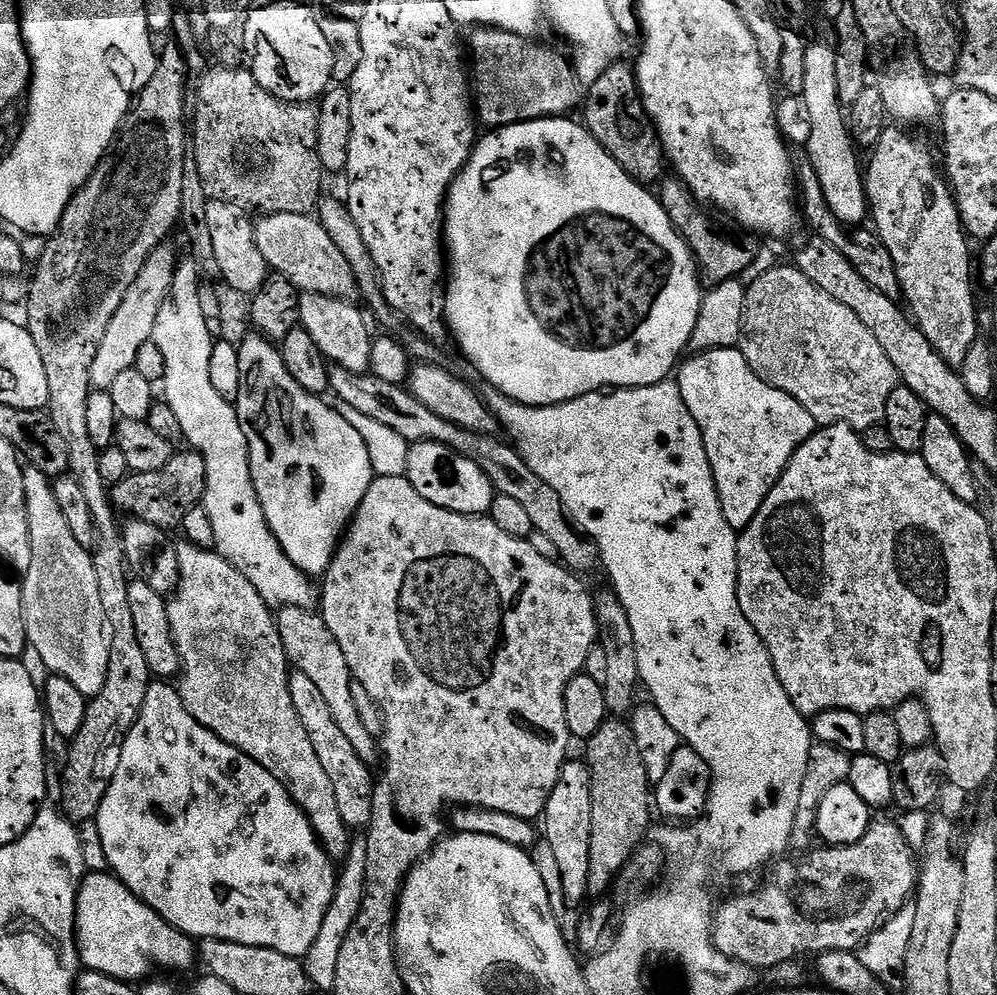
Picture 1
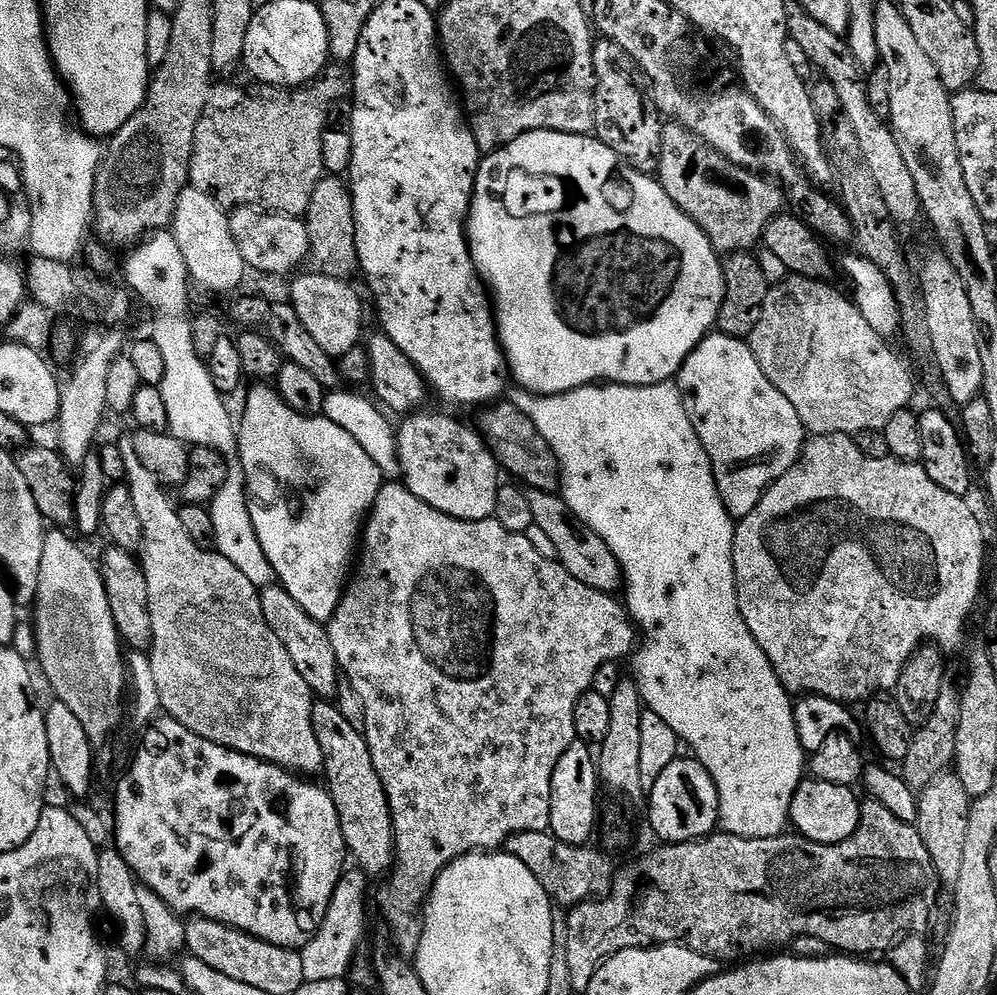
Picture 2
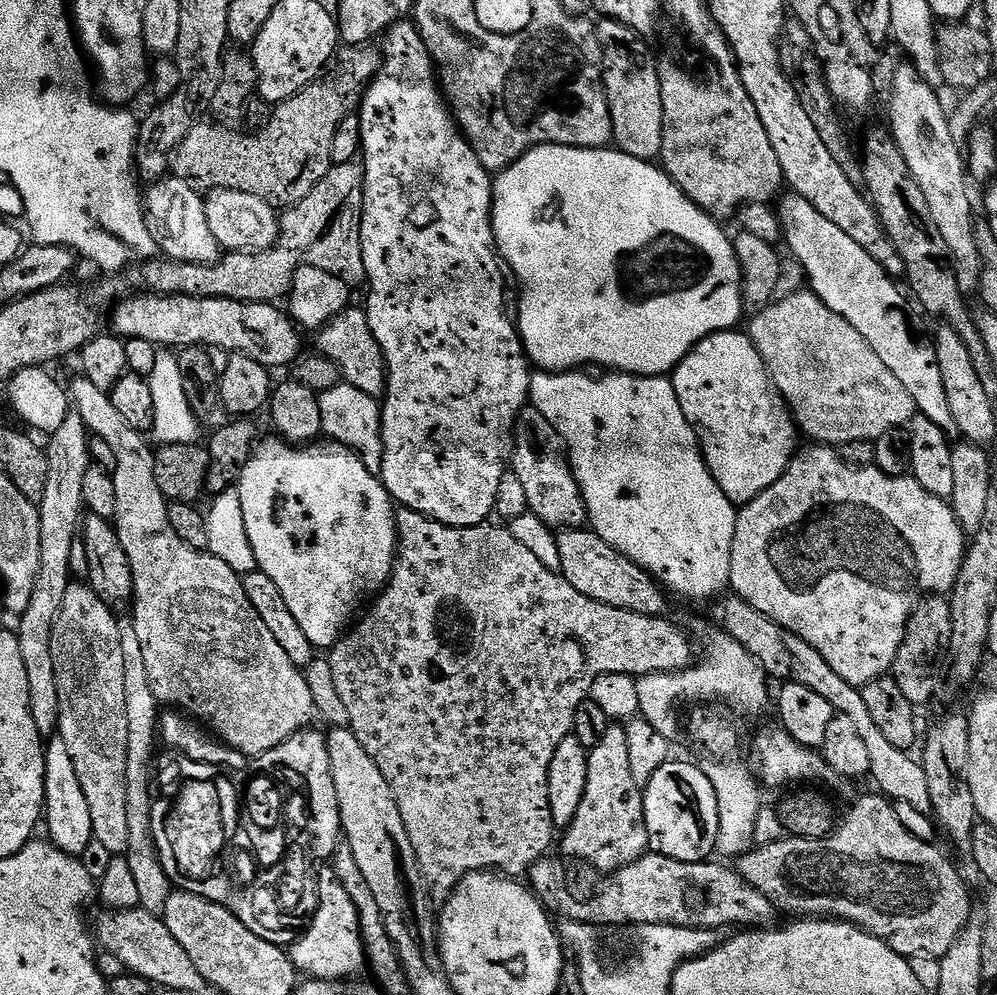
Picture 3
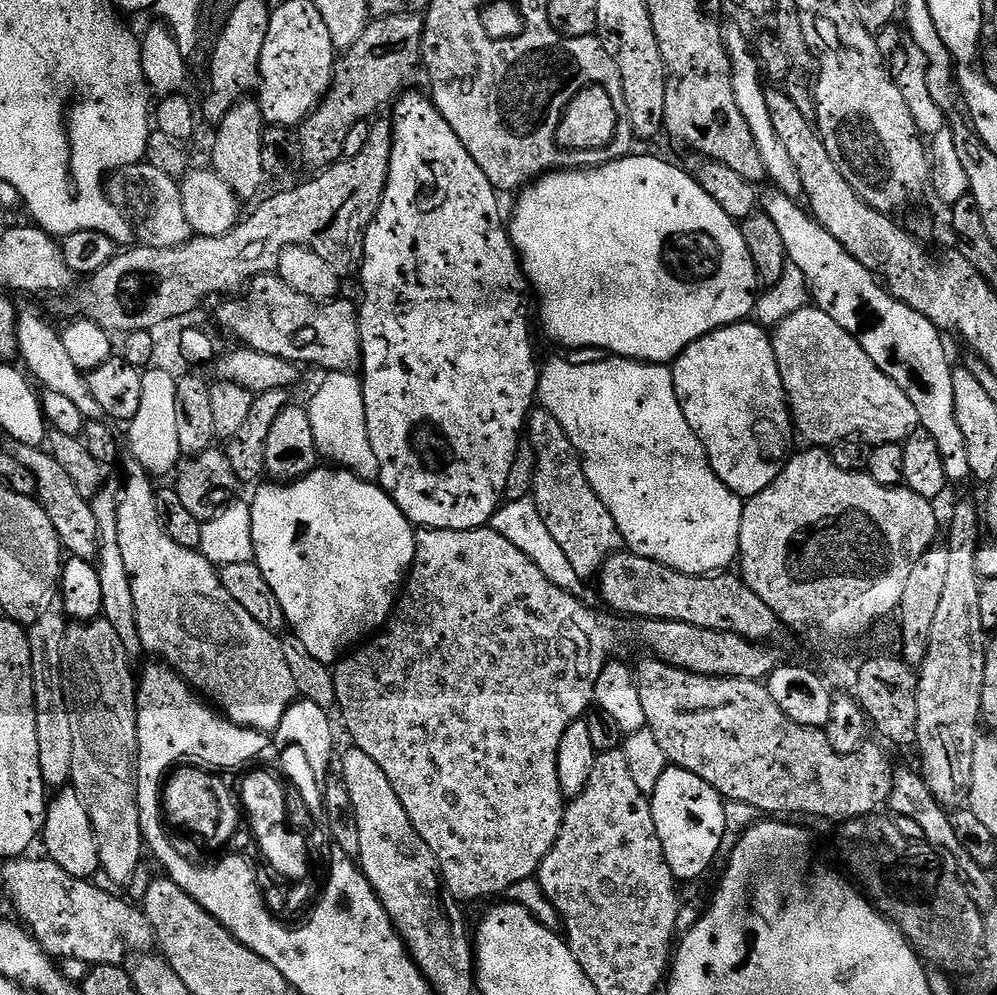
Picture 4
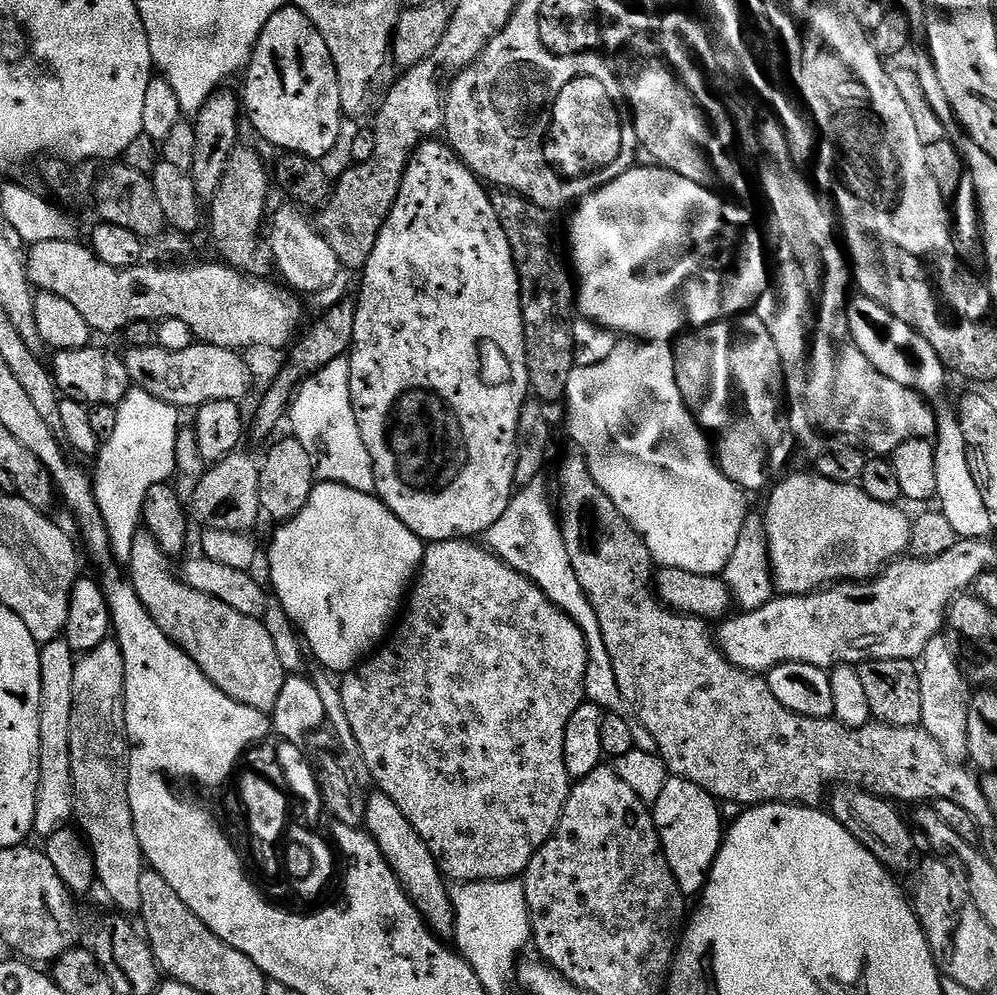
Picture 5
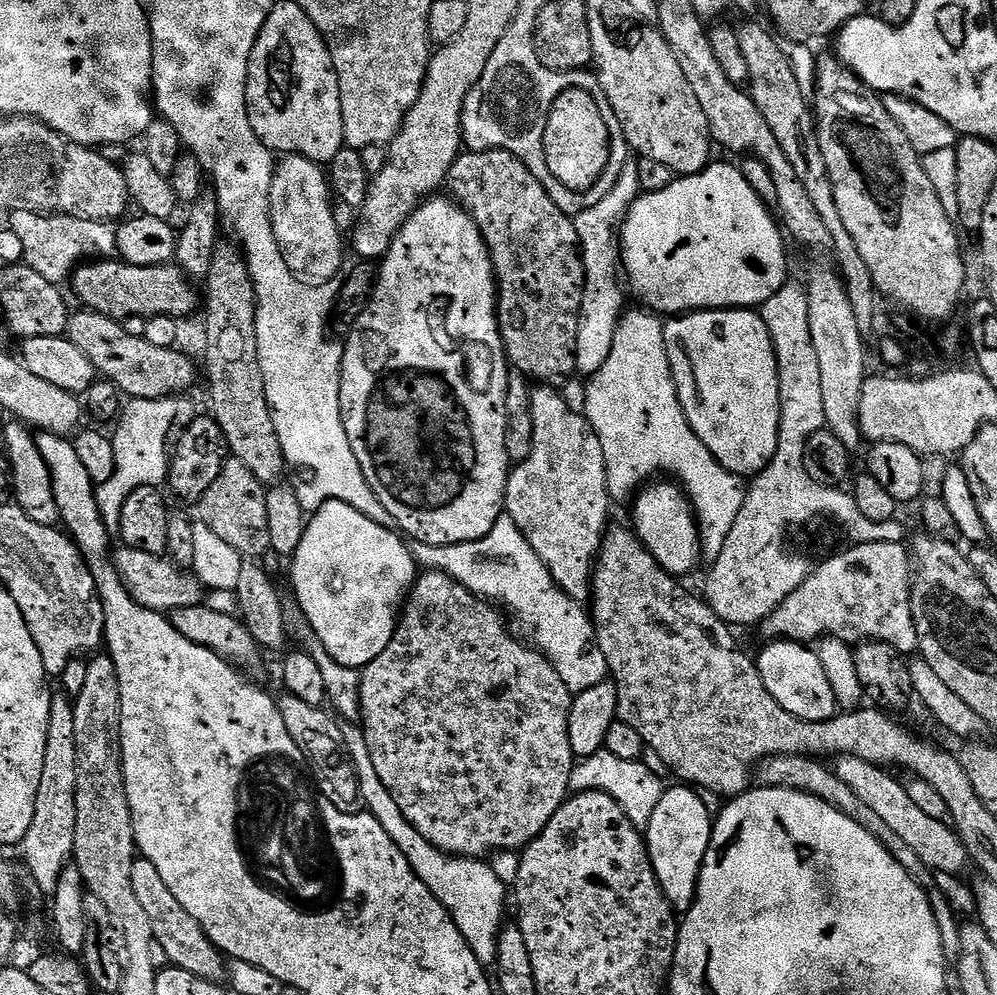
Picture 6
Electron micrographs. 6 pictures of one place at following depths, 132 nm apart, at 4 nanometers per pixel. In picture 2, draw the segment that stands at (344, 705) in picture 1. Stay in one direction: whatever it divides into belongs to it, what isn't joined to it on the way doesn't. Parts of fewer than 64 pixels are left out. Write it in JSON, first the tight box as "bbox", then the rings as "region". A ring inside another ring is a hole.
{"bbox":[260,586,338,698],"region":[[[269,586],[260,592],[260,602],[262,604],[262,614],[278,634],[278,642],[286,646],[290,654],[290,662],[298,666],[298,674],[306,680],[312,687],[313,693],[320,698],[332,698],[337,695],[338,669],[334,658],[334,648],[330,646],[328,629],[321,621],[310,618],[300,606],[290,598],[290,594],[285,588],[279,586]]]}

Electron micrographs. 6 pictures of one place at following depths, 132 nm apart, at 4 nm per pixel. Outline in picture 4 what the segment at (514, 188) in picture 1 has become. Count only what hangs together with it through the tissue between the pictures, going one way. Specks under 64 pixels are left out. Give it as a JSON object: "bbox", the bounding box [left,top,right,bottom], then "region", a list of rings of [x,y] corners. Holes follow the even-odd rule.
{"bbox":[510,154,761,365],"region":[[[631,154],[629,156],[623,156],[620,160],[612,160],[608,164],[603,164],[597,168],[574,168],[571,170],[545,172],[539,178],[533,180],[531,184],[527,185],[527,187],[515,197],[515,199],[517,198],[516,209],[512,212],[512,220],[510,216],[512,244],[515,246],[518,255],[520,255],[520,262],[531,291],[533,288],[533,290],[536,291],[537,298],[540,299],[540,320],[544,323],[544,332],[550,339],[557,340],[560,344],[565,344],[565,349],[568,350],[584,347],[601,348],[616,358],[643,360],[645,364],[671,365],[676,357],[681,356],[698,338],[702,338],[711,332],[716,332],[728,324],[739,324],[747,321],[749,317],[755,313],[756,298],[758,289],[761,287],[761,282],[758,278],[758,274],[754,270],[754,258],[750,258],[750,246],[746,246],[746,238],[742,238],[740,224],[732,220],[730,214],[726,214],[726,210],[722,210],[722,206],[718,206],[718,202],[714,202],[714,198],[710,198],[710,194],[706,194],[706,190],[702,190],[702,186],[698,186],[698,182],[693,176],[685,171],[683,167],[680,168],[675,168],[674,165],[667,164],[666,161],[659,160],[656,156],[637,156],[637,154]]]}

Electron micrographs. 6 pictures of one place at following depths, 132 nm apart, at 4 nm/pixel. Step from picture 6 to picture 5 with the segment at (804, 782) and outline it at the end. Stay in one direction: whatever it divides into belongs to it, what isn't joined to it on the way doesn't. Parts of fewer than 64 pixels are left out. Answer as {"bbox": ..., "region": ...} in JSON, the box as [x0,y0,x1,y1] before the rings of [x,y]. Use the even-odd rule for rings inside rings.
{"bbox":[828,786,914,872],"region":[[[840,786],[831,791],[828,798],[829,813],[860,844],[867,846],[884,867],[899,872],[910,866],[914,852],[914,840],[901,816],[885,797],[875,796],[854,786]]]}

